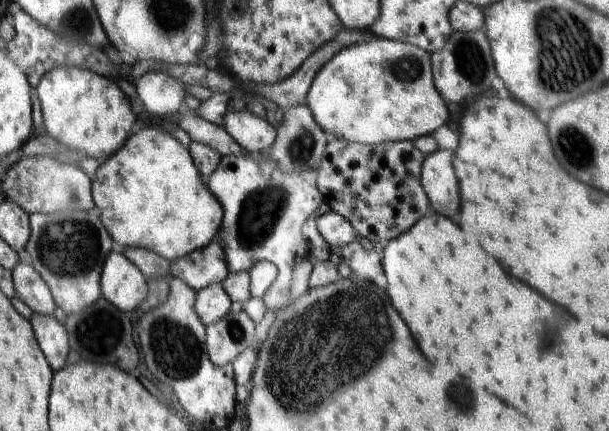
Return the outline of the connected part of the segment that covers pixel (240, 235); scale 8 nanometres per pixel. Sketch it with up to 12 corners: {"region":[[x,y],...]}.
{"region":[[265,153],[222,157],[222,205],[230,273],[270,261],[267,310],[290,302],[309,258],[301,230],[322,204],[317,166],[283,173]]}

